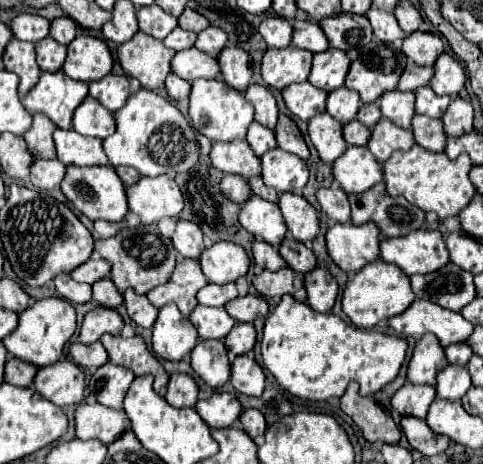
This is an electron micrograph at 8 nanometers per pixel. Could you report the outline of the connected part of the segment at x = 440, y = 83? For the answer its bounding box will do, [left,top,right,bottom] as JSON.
[429,53,465,97]

